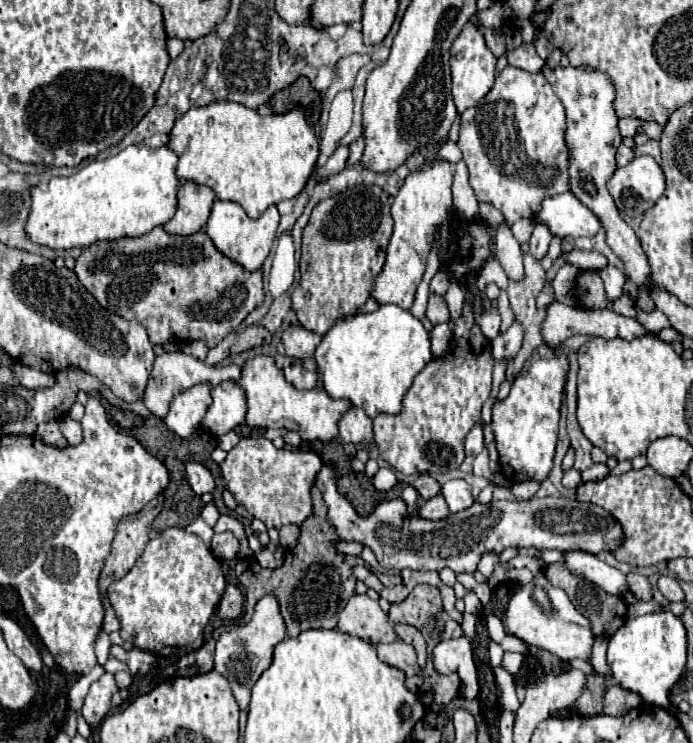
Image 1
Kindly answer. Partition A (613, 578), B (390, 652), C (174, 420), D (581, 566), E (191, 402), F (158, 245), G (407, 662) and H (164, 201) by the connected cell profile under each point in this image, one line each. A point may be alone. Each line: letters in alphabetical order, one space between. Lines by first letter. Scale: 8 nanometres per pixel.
A D
B G
C E
F
H

